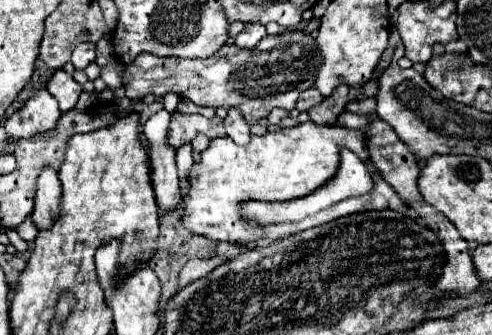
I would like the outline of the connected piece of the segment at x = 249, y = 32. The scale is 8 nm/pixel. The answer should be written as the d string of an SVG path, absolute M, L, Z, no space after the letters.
M247 23L245 29L235 37L235 45L245 47L245 49L253 49L265 35L267 33L261 23Z

